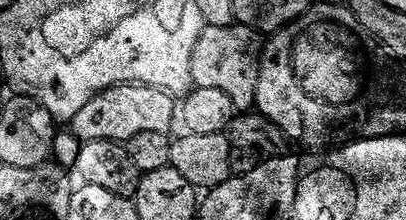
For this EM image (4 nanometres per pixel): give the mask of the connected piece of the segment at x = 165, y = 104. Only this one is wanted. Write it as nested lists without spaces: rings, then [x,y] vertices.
[[[122,82],[119,86],[104,88],[76,116],[68,120],[68,129],[78,137],[79,142],[88,140],[112,140],[125,144],[136,132],[169,131],[176,122],[176,98],[169,90],[155,86],[141,86],[138,82]]]

